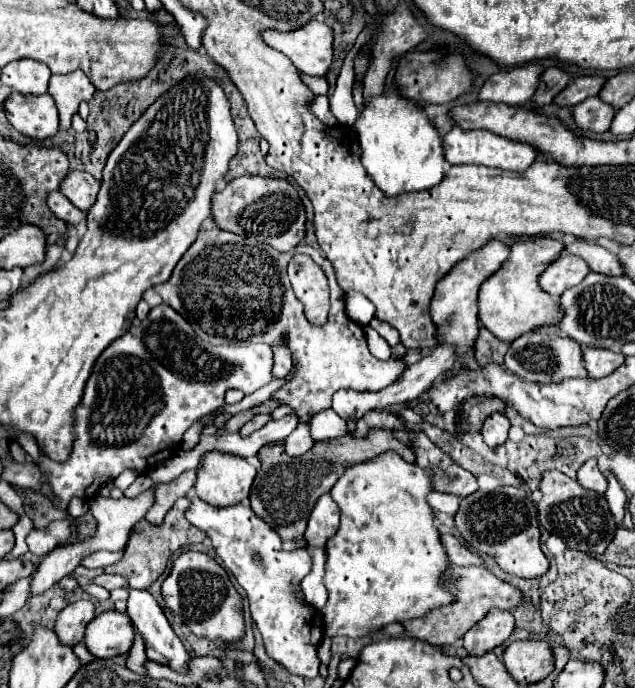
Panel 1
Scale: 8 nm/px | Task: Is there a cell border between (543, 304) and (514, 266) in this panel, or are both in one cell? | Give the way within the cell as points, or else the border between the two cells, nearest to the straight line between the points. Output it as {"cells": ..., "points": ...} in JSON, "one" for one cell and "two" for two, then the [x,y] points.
{"cells":"one","points":[[518,291]]}

